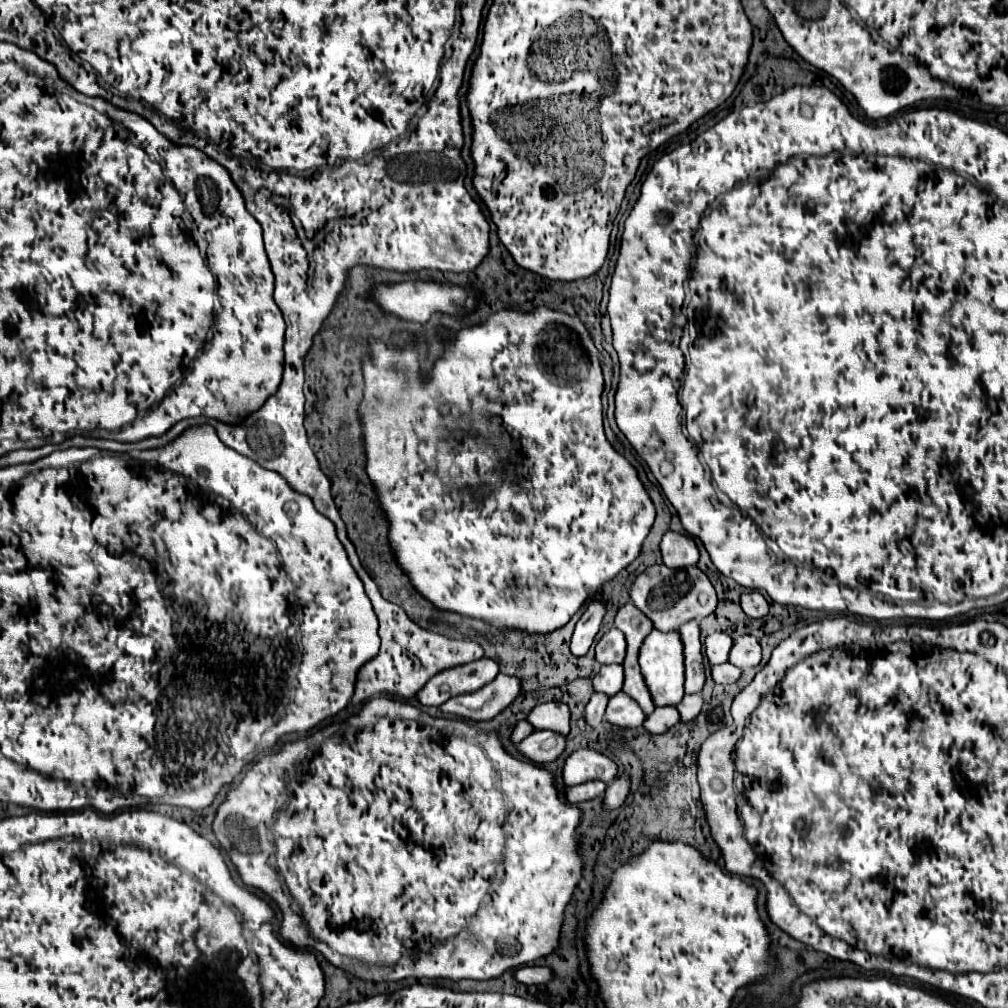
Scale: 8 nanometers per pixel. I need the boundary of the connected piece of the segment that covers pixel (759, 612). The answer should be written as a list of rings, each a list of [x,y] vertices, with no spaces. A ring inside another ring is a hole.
[[[749,591],[749,593],[743,593],[741,595],[741,609],[753,617],[753,619],[759,619],[759,617],[765,617],[767,611],[769,611],[769,603],[765,601],[765,597],[759,593],[759,591]]]

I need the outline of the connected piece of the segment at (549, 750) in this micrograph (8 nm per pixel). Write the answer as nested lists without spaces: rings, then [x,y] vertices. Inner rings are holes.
[[[535,731],[517,745],[517,751],[537,765],[555,761],[563,753],[563,749],[565,737],[559,737],[557,733],[551,731]]]

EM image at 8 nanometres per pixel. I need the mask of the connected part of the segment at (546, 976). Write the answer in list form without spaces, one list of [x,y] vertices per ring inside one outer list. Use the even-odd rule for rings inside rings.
[[[527,965],[527,967],[519,967],[513,973],[513,979],[523,983],[523,985],[541,985],[547,983],[553,977],[551,969],[547,967],[537,967],[537,965]]]

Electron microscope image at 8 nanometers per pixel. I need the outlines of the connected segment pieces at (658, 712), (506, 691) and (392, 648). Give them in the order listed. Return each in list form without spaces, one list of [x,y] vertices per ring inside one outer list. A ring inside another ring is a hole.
[[[657,707],[647,721],[643,723],[643,727],[653,733],[653,735],[661,735],[665,733],[669,727],[673,727],[679,721],[679,713],[675,713],[675,707]]]
[[[497,675],[493,683],[467,695],[457,695],[445,701],[439,709],[447,715],[467,721],[491,721],[519,695],[521,683],[515,677]]]
[[[371,601],[373,609],[379,619],[379,637],[381,637],[381,651],[375,659],[371,659],[361,671],[357,689],[353,695],[353,705],[361,705],[371,697],[387,693],[395,695],[397,699],[411,699],[435,673],[459,667],[483,657],[483,649],[475,641],[455,641],[427,629],[415,625],[399,605],[389,601]]]

